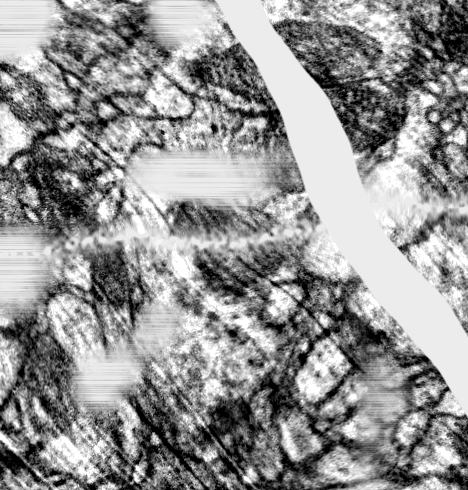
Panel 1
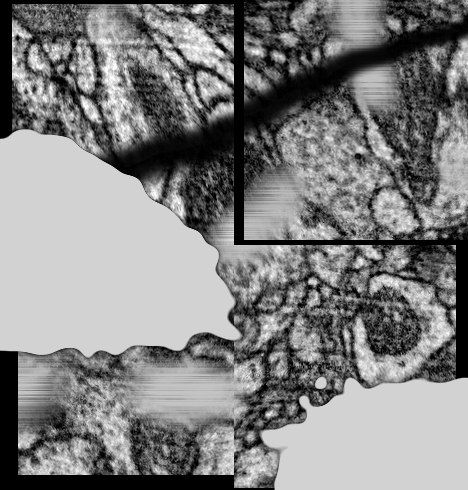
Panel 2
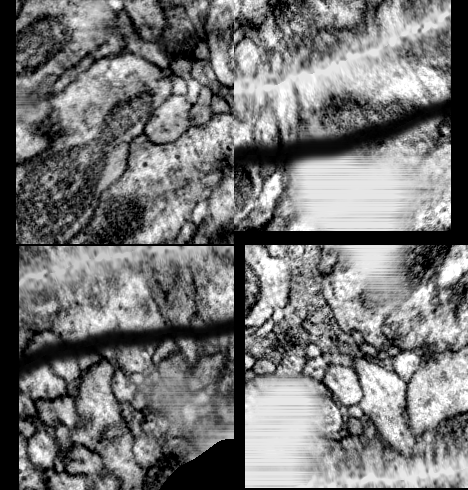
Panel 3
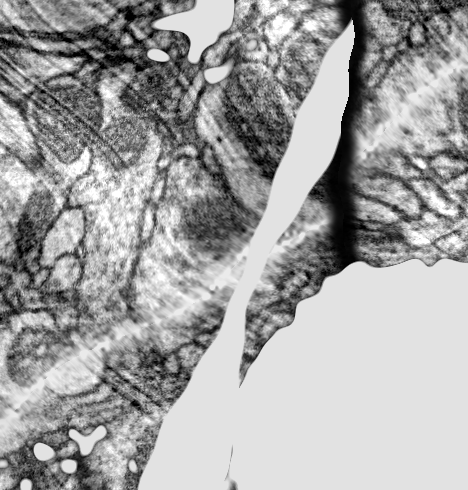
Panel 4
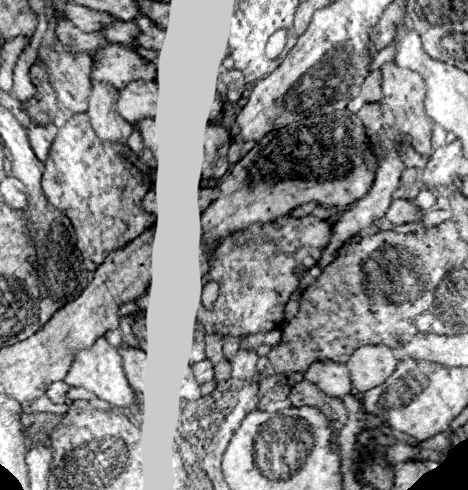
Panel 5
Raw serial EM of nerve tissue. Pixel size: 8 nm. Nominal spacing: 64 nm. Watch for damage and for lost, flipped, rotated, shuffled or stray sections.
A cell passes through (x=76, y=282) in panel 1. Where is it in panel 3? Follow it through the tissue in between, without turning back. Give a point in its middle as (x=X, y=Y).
(x=344, y=382)

